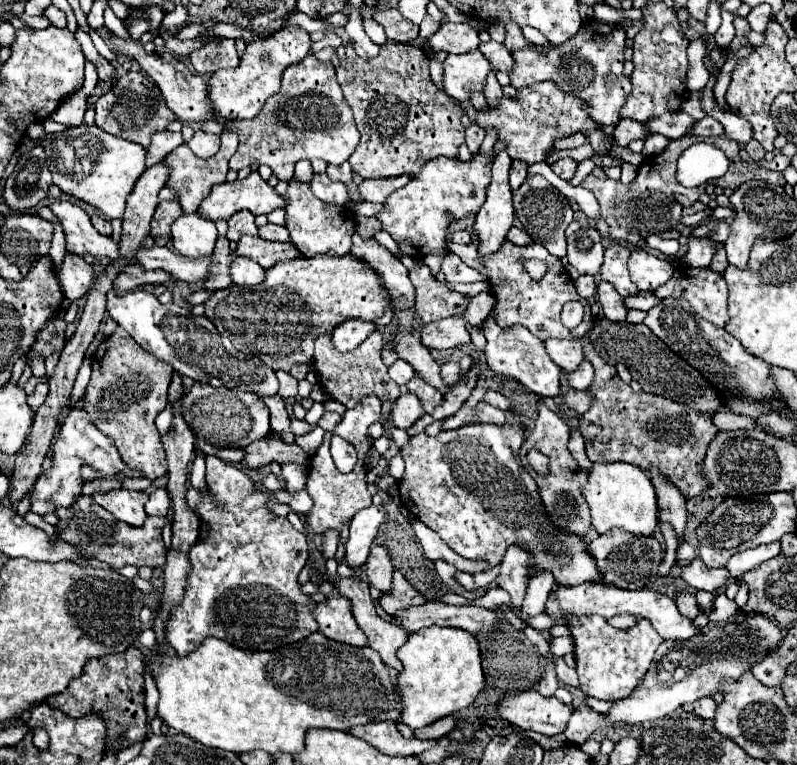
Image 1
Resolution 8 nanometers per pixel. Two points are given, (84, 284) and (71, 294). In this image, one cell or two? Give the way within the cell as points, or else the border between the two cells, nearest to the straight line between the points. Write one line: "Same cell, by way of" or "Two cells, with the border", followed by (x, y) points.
Same cell, by way of (79, 289)

